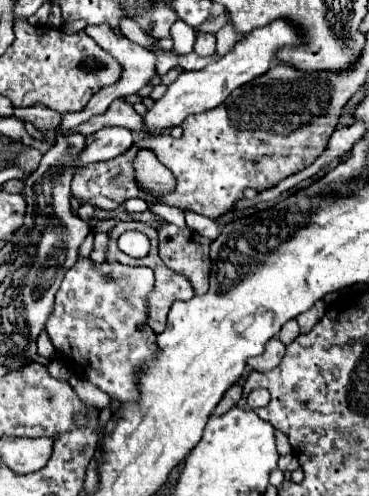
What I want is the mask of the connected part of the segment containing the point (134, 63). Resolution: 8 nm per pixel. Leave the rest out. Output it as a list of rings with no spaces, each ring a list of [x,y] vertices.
[[[104,24],[104,26],[86,26],[84,32],[86,32],[88,36],[92,36],[92,38],[98,42],[100,48],[104,48],[108,54],[112,54],[112,56],[120,62],[120,66],[122,66],[122,76],[120,76],[120,80],[118,80],[116,84],[106,86],[106,88],[100,88],[100,90],[90,98],[90,102],[86,104],[86,110],[64,114],[64,116],[62,116],[62,122],[60,122],[62,132],[74,130],[74,128],[80,126],[82,122],[90,120],[94,114],[104,114],[104,112],[108,110],[108,106],[112,104],[112,100],[116,100],[116,98],[120,98],[120,96],[138,94],[138,92],[140,92],[146,84],[150,84],[150,80],[156,76],[156,54],[154,54],[154,52],[148,52],[146,48],[142,48],[142,46],[130,42],[128,38],[114,36],[114,32],[110,32],[110,28],[106,28],[106,24]]]

